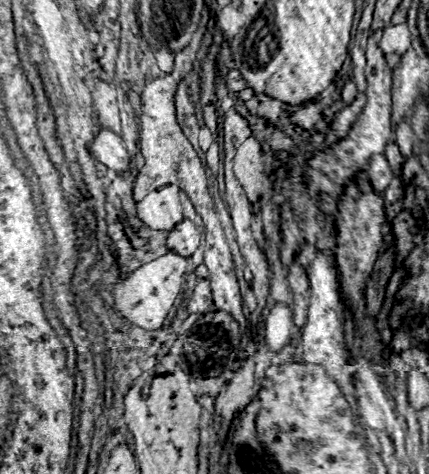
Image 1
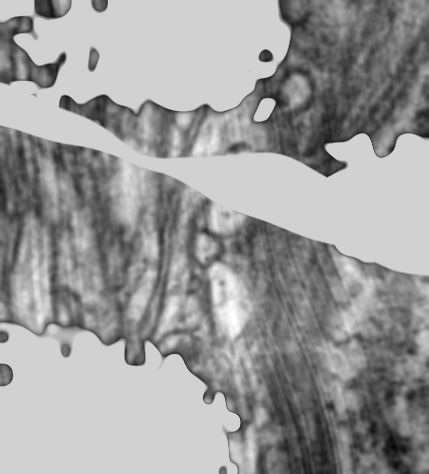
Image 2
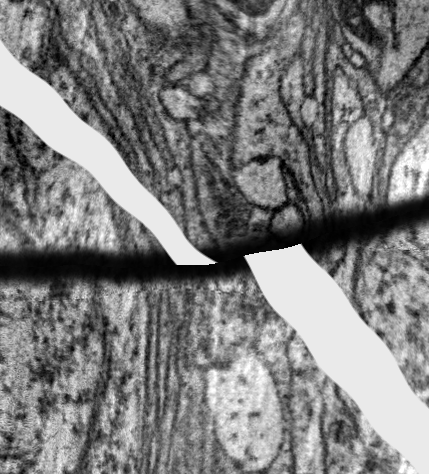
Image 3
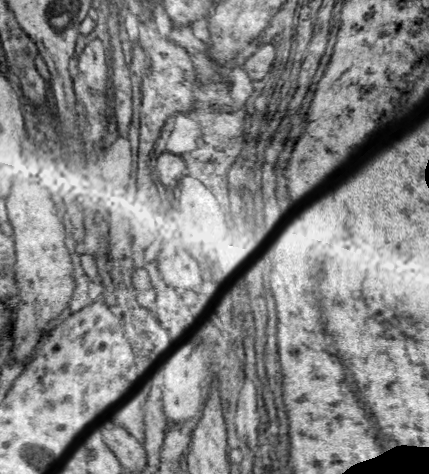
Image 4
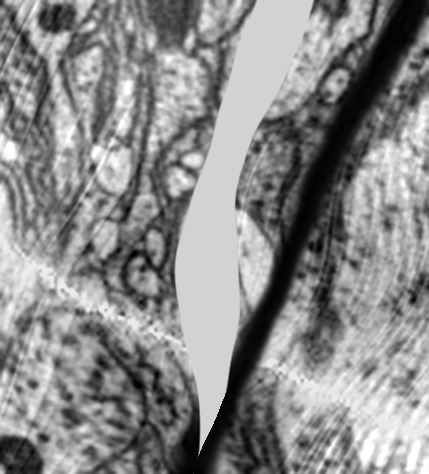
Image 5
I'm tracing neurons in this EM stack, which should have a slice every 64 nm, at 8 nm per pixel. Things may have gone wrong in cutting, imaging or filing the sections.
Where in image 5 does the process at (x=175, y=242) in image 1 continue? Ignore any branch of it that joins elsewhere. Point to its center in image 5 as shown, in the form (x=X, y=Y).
(x=179, y=180)

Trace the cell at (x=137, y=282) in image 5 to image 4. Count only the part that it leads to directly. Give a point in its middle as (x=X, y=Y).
(x=178, y=269)

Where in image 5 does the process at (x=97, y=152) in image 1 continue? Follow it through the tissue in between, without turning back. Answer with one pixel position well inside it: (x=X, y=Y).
(x=336, y=84)

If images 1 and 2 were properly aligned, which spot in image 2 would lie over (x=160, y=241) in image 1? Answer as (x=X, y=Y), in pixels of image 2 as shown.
(x=228, y=248)

